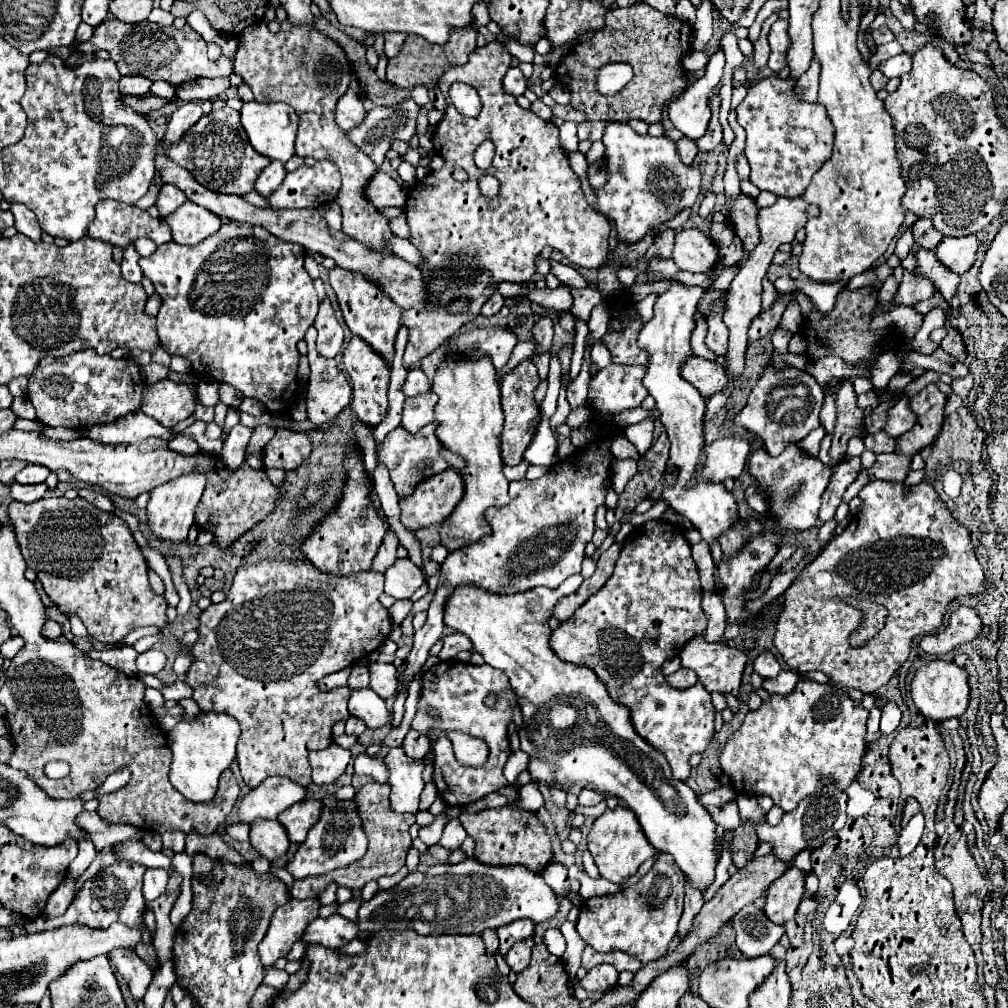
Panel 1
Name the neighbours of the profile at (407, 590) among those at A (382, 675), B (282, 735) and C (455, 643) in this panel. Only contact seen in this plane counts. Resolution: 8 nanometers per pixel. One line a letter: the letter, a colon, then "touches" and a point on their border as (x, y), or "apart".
A: apart
B: touches (383, 583)
C: apart

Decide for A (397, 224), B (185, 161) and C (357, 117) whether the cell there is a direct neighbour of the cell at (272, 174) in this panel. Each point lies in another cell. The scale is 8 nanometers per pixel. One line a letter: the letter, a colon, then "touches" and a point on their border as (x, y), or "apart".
A: apart
B: touches (260, 173)
C: apart

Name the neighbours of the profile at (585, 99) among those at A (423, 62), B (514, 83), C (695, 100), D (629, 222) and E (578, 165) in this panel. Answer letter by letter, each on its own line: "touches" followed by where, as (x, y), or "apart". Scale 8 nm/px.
A: apart
B: apart
C: touches (684, 89)
D: touches (617, 121)
E: apart

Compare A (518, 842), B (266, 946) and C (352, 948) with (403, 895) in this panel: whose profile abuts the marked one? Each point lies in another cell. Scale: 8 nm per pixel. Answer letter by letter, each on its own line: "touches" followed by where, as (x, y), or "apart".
A: touches (507, 865)
B: touches (308, 924)
C: touches (347, 942)

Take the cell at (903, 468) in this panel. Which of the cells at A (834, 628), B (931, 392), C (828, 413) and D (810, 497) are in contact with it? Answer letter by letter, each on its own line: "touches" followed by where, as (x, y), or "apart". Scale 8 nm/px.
A: touches (887, 480)
B: touches (903, 454)
C: apart
D: apart

